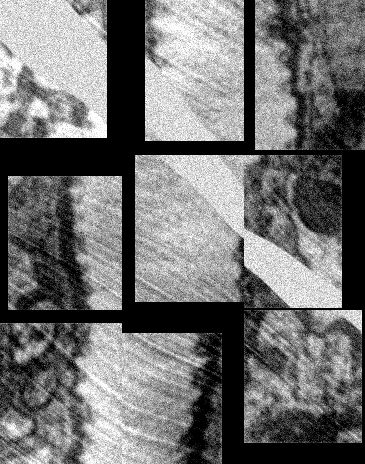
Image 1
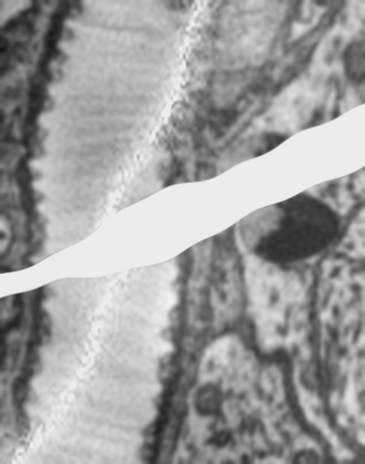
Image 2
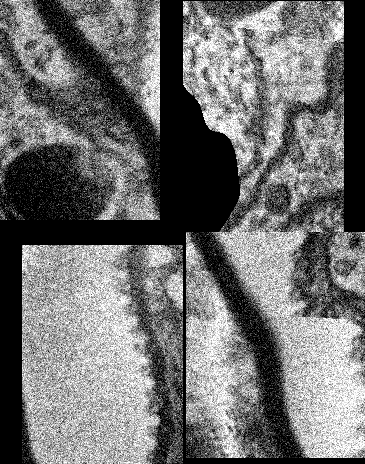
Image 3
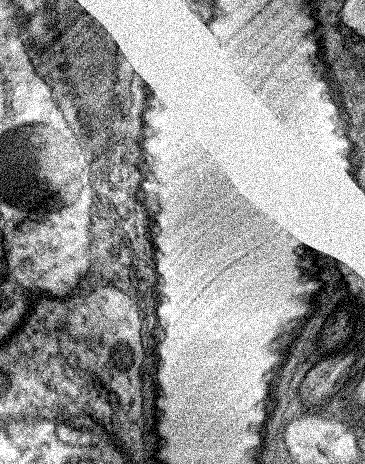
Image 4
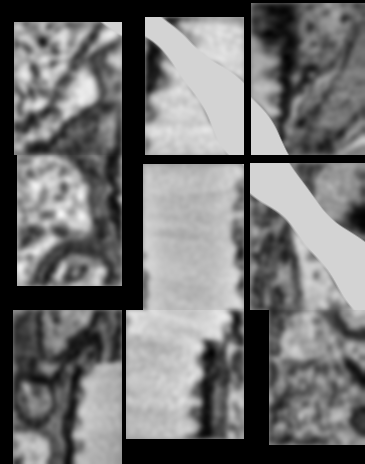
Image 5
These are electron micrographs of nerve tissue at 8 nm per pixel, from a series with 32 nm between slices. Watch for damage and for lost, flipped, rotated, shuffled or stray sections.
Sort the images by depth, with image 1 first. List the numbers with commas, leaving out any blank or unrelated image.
1, 3, 2, 4, 5

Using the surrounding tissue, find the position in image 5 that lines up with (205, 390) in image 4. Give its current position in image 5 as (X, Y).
(135, 382)

